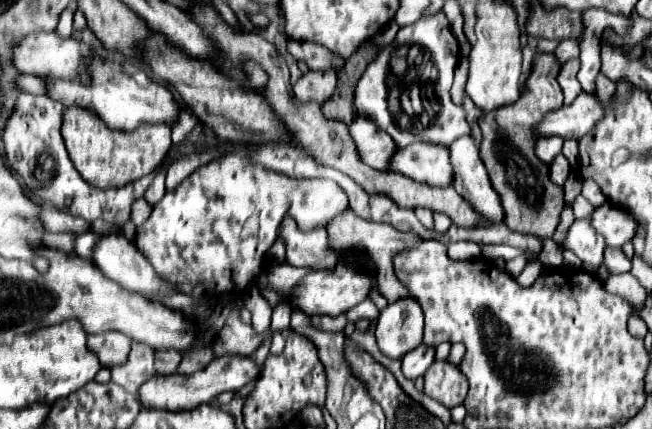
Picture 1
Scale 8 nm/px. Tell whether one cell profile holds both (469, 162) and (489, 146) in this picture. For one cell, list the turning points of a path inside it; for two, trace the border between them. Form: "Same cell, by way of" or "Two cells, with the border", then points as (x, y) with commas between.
Two cells, with the border (478, 143), (480, 159), (486, 166), (492, 187), (498, 192), (502, 200), (502, 207), (504, 207), (505, 211), (504, 223)

